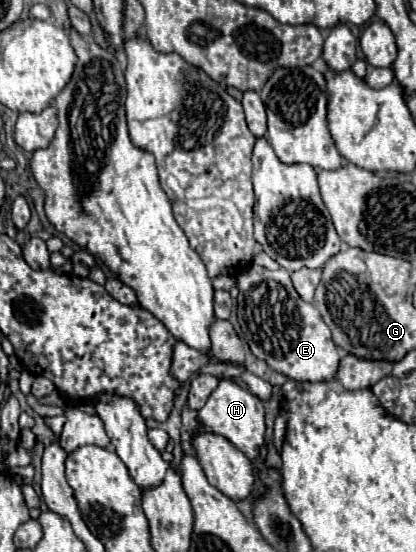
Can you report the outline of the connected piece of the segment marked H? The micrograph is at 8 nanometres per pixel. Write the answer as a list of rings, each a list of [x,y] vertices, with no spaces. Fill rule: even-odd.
[[[222,378],[216,390],[210,394],[208,402],[200,408],[198,416],[202,418],[202,428],[206,432],[216,432],[234,442],[250,460],[254,460],[264,448],[264,406],[258,396],[248,392],[232,378]]]

